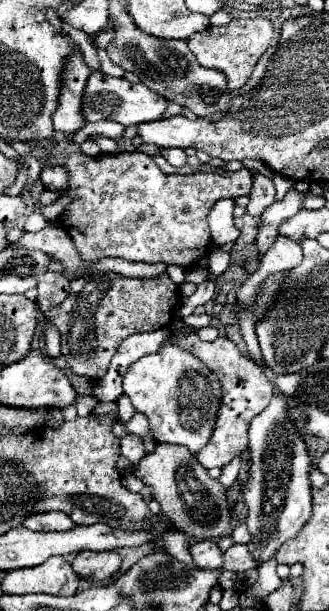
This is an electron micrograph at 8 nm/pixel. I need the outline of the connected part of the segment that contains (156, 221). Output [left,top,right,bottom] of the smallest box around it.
[41,140,253,270]

